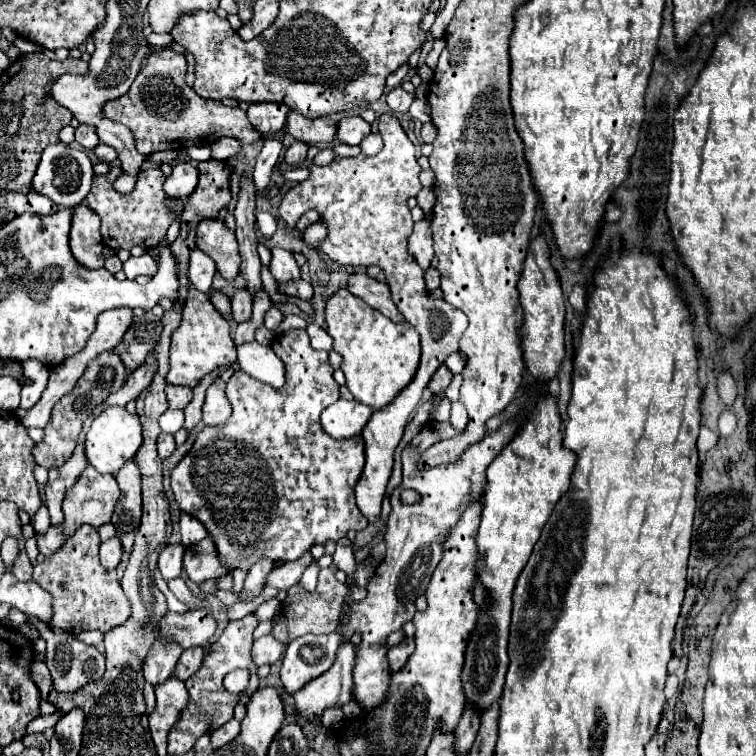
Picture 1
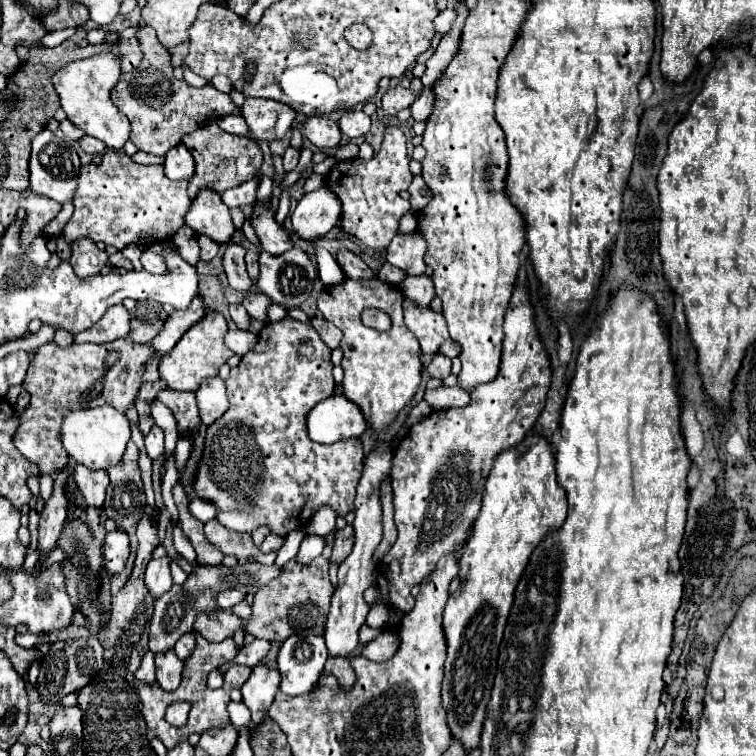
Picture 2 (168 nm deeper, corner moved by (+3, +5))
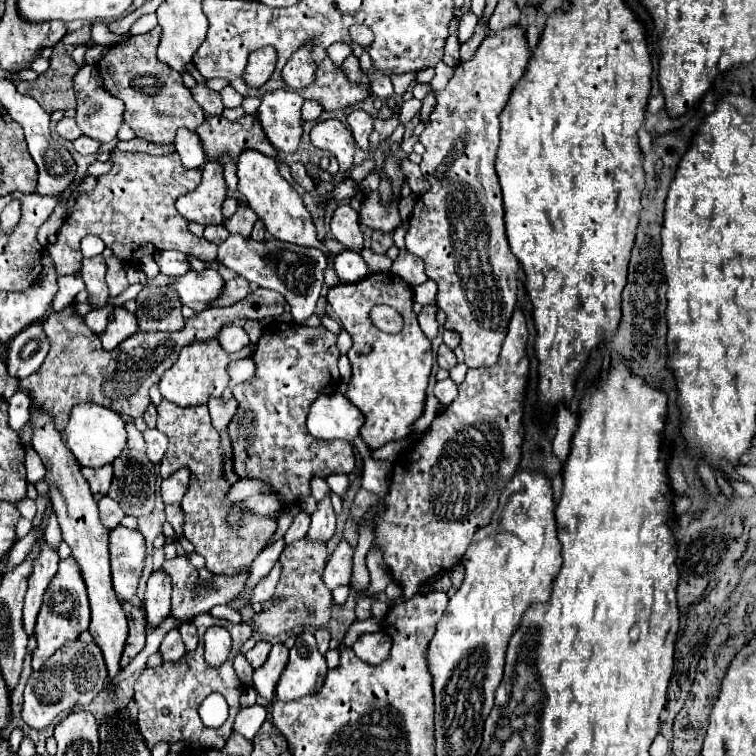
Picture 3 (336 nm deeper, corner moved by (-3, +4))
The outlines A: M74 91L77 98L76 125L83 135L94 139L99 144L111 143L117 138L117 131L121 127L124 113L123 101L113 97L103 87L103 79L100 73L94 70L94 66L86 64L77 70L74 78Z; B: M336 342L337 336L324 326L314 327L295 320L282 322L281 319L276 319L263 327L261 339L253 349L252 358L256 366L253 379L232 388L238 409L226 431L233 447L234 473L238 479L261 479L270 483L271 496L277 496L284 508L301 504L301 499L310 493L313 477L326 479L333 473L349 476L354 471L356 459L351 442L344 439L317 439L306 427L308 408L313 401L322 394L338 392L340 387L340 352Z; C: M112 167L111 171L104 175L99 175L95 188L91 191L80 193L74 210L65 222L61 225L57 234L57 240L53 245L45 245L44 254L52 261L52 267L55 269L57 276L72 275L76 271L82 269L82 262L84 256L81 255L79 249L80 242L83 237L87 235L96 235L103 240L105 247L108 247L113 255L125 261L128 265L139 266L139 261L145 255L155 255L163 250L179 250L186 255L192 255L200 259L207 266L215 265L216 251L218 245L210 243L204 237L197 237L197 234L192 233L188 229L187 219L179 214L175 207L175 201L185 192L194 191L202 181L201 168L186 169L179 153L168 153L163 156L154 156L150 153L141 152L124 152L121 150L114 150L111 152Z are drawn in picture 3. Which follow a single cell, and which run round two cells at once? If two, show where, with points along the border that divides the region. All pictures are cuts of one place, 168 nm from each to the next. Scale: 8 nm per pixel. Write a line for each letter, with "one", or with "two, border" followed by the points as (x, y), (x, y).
A: one
B: one
C: one

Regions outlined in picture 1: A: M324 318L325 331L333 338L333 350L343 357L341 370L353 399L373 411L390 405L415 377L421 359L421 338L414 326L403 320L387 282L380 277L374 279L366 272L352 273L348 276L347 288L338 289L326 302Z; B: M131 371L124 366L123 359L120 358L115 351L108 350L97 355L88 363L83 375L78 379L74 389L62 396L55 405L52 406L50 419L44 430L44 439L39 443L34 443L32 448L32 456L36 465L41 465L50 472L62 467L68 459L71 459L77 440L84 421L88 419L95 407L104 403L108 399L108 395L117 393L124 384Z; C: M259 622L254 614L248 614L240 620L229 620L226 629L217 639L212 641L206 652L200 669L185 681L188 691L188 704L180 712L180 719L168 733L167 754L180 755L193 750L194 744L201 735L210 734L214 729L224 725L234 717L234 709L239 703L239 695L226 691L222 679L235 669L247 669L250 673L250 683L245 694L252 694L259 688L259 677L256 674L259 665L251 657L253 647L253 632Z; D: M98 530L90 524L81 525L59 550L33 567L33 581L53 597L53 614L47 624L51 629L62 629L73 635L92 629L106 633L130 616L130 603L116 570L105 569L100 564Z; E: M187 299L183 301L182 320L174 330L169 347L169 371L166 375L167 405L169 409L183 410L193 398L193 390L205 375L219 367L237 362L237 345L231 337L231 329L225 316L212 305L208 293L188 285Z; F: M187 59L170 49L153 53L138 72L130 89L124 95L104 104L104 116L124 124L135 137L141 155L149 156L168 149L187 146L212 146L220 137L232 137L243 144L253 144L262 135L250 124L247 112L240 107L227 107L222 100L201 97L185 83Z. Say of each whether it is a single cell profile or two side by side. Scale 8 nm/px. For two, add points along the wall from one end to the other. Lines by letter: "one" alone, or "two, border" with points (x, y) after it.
A: two, border (347, 287), (357, 297), (393, 321), (402, 320)
B: one
C: one
D: one
E: two, border (167, 385), (188, 386), (192, 390)
F: one

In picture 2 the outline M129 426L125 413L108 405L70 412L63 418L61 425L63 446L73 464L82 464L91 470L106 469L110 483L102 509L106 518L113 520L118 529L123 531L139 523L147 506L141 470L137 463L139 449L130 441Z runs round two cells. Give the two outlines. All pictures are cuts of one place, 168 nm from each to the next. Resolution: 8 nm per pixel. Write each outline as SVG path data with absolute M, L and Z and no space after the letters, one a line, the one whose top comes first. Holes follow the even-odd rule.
M98 406L70 412L63 418L61 437L63 446L73 464L82 464L91 470L107 469L123 459L131 438L130 422L124 412L111 406Z
M130 441L126 446L121 462L106 469L110 483L102 509L105 511L106 518L113 520L118 529L123 531L127 531L139 523L139 520L145 515L145 506L147 506L145 492L143 492L143 482L141 481L141 470L139 470L137 463L138 459L139 449L133 441Z

